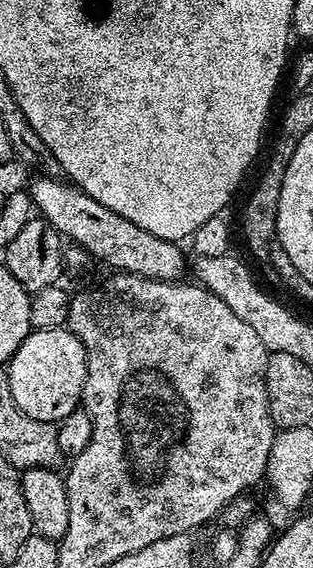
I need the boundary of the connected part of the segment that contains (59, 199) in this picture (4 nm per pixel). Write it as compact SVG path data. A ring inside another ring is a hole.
M45 174L35 178L39 179L33 180L29 187L36 212L46 219L60 236L82 247L92 260L100 259L101 262L115 267L111 269L116 272L129 275L172 281L184 278L183 251L179 243L170 243L168 239L153 237L153 233L141 229L141 225L133 225L133 221L125 221L121 213L113 213L113 209L100 207L97 201L93 201L93 197L80 191L70 181Z

